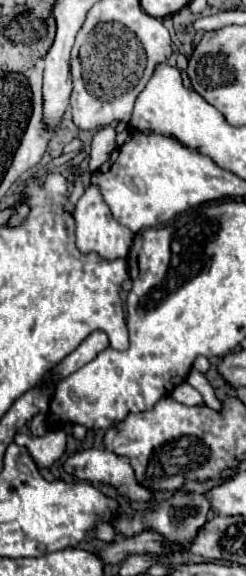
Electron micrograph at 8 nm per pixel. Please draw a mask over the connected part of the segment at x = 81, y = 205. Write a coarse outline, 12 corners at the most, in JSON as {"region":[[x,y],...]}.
{"region":[[96,184],[76,204],[76,246],[128,254],[134,232],[114,220]]}

